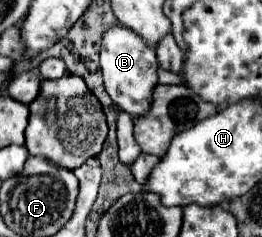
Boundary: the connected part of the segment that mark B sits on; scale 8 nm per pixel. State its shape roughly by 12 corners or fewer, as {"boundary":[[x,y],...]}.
{"boundary":[[134,31],[104,33],[104,87],[118,109],[146,115],[156,51]]}

